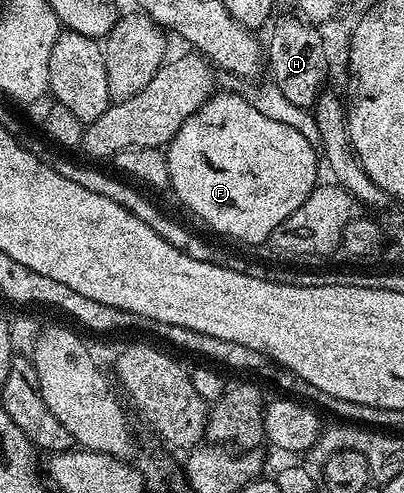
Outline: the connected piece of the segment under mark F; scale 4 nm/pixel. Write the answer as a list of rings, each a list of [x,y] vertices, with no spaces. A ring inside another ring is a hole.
[[[216,92],[202,102],[196,110],[187,117],[185,124],[175,134],[175,139],[166,147],[165,157],[167,159],[167,181],[170,189],[175,189],[175,194],[200,218],[203,222],[208,222],[219,234],[228,234],[231,238],[236,238],[239,242],[264,242],[270,239],[271,233],[277,229],[301,204],[311,195],[315,189],[319,178],[319,166],[321,170],[321,158],[316,147],[311,146],[309,140],[295,128],[283,124],[280,121],[271,120],[262,112],[257,112],[257,108],[251,100],[242,98],[239,94],[222,94]]]

